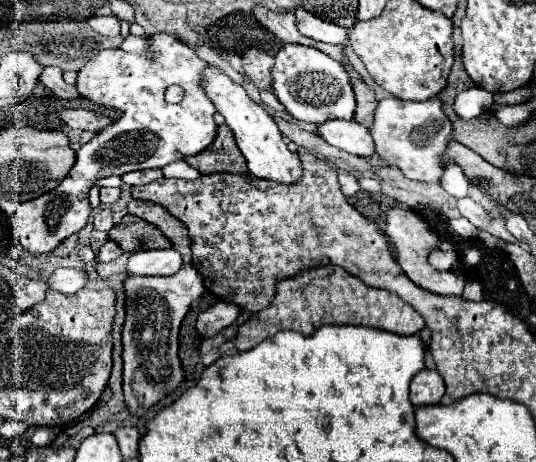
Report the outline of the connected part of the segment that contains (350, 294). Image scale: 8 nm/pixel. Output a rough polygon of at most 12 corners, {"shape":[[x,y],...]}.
{"shape":[[340,266],[276,284],[240,326],[250,350],[280,330],[324,324],[414,336],[424,318],[400,296]]}

